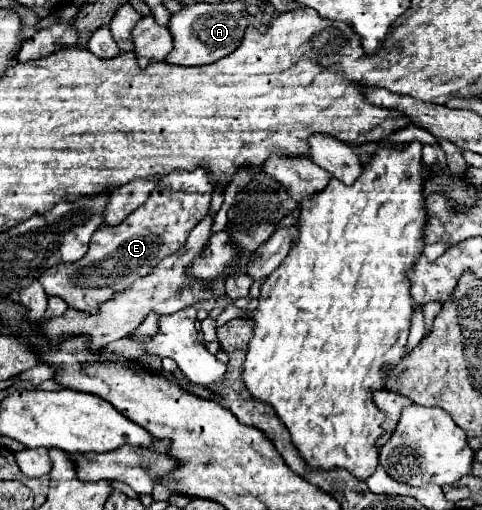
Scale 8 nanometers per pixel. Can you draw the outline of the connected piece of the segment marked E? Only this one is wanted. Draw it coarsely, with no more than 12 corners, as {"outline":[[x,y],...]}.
{"outline":[[172,171],[80,261],[40,277],[48,295],[98,313],[184,247],[214,179]]}

